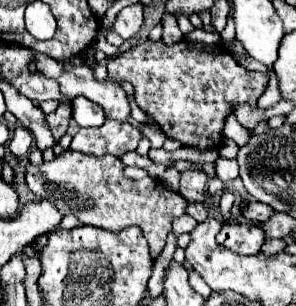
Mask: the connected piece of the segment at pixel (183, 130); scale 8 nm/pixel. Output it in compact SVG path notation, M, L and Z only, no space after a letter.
M162 41L158 43L140 43L118 57L108 61L108 81L112 83L122 83L128 81L134 87L134 99L138 107L152 117L152 121L164 131L166 137L180 141L182 147L194 147L198 151L210 151L218 149L224 141L224 123L228 115L234 115L234 111L240 105L250 105L256 107L258 97L266 91L268 87L268 75L266 73L256 73L256 71L246 71L240 67L234 57L220 45L204 45L204 43L192 43L192 41L180 41L174 45L164 45Z

